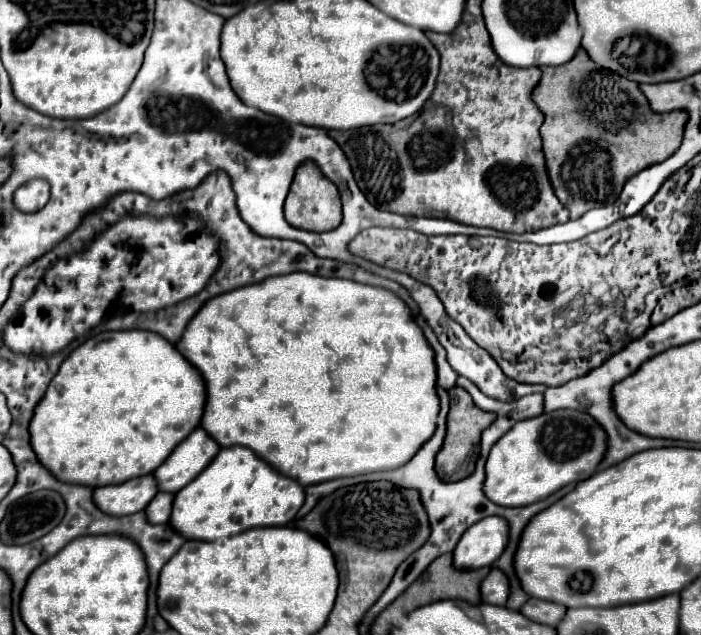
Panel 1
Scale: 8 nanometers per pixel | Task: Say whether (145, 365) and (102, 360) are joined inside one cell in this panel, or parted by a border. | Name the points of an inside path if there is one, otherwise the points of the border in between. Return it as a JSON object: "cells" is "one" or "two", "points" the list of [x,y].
{"cells":"one","points":[[123,367]]}

